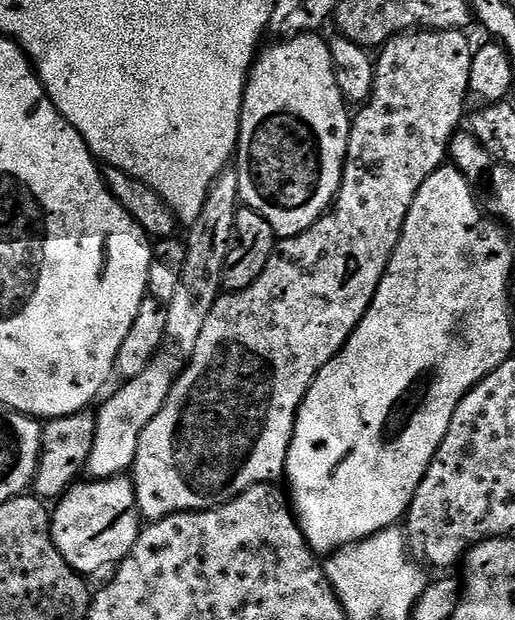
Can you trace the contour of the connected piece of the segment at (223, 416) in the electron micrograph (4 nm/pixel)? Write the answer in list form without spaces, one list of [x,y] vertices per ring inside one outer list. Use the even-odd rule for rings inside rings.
[[[413,30],[391,38],[384,46],[379,47],[380,59],[375,59],[373,90],[366,102],[355,111],[352,118],[352,131],[348,141],[348,155],[344,161],[344,175],[336,201],[332,203],[327,214],[313,224],[306,232],[296,234],[293,238],[280,238],[274,252],[262,268],[262,276],[250,284],[250,288],[235,292],[221,293],[220,299],[210,308],[210,316],[206,316],[206,324],[202,324],[202,336],[198,336],[198,344],[181,369],[166,404],[146,424],[142,436],[138,440],[136,459],[130,471],[130,477],[136,486],[136,507],[149,523],[171,514],[181,514],[187,510],[212,510],[216,506],[234,500],[242,492],[254,488],[263,482],[275,483],[285,477],[284,469],[288,459],[288,449],[292,443],[292,433],[296,423],[296,413],[300,411],[302,400],[311,388],[318,372],[348,342],[348,337],[358,328],[360,321],[372,307],[374,296],[378,292],[378,284],[388,271],[390,256],[400,239],[402,228],[406,224],[406,216],[410,212],[410,204],[414,204],[414,196],[418,196],[418,188],[426,184],[426,180],[439,166],[445,165],[448,158],[448,145],[453,136],[461,129],[466,118],[464,105],[470,99],[470,64],[474,53],[474,45],[463,30]]]

